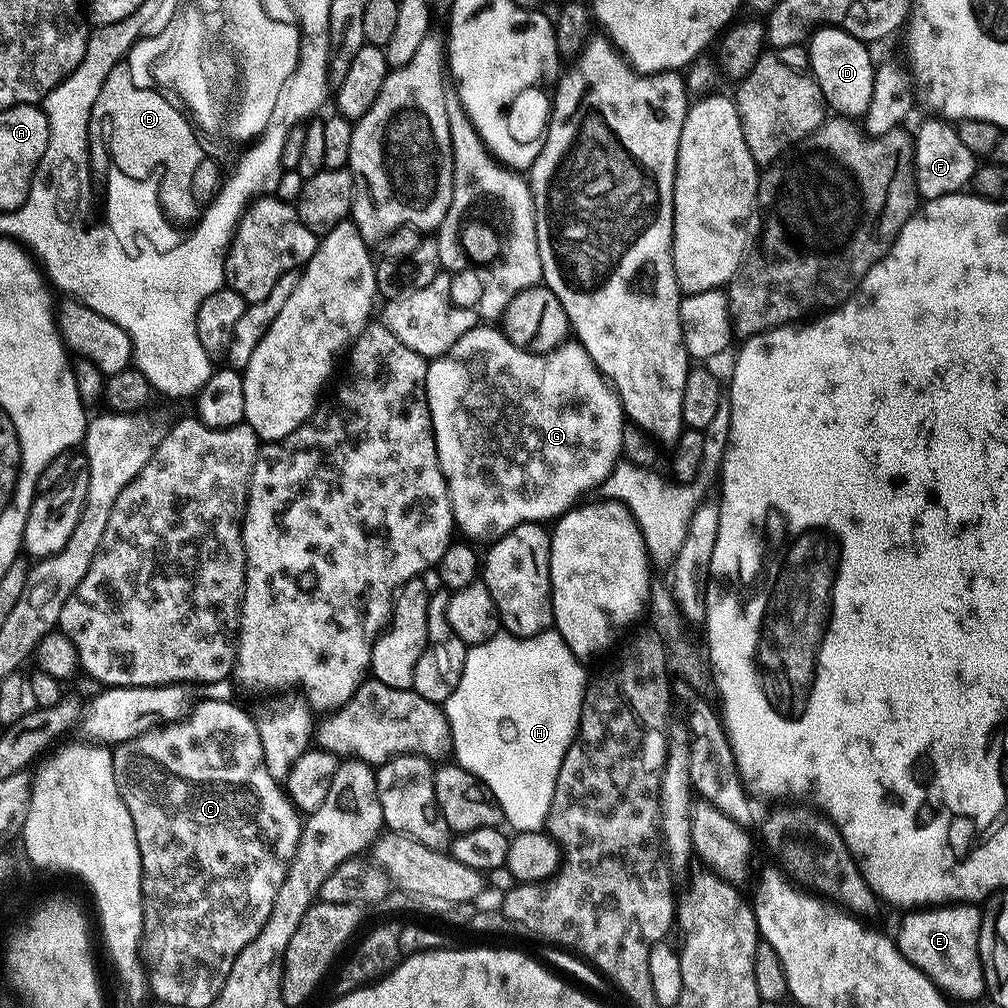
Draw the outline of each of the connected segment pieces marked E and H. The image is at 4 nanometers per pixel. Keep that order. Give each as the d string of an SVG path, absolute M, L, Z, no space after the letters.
M975 903L945 904L929 906L923 910L912 910L894 932L897 948L922 974L931 978L932 983L949 997L958 996L962 1000L976 1000L985 995L984 967L980 961L980 922L982 912Z
M554 630L543 632L538 636L509 636L498 634L481 644L469 647L466 654L466 662L462 670L462 678L458 678L458 686L454 686L454 694L443 704L444 717L448 720L448 730L452 735L451 755L455 763L465 768L470 775L475 776L484 785L489 796L495 800L500 807L501 817L512 827L513 833L538 832L545 827L550 802L554 798L558 770L562 766L562 758L566 758L566 750L576 738L576 731L580 729L580 707L584 701L584 690L586 687L585 665L576 659L576 655L566 646L564 639Z

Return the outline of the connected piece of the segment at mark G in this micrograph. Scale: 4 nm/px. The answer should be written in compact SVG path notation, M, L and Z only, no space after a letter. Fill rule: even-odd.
M469 327L468 332L462 334L462 338L458 338L458 342L454 342L454 346L446 355L435 357L429 363L426 386L424 387L428 391L432 437L438 450L440 469L446 478L452 518L459 535L461 532L464 535L461 537L471 538L473 541L484 539L484 541L487 541L489 538L502 536L504 533L514 530L514 526L519 524L555 522L564 513L577 507L578 502L587 497L584 496L587 492L594 491L596 487L597 491L611 477L608 475L611 474L616 459L619 461L622 456L620 447L622 446L622 434L626 427L624 407L620 404L619 396L616 395L615 389L596 368L596 363L590 358L590 354L586 354L586 350L578 342L571 342L572 344L561 343L551 350L532 352L536 350L515 348L503 331L500 331L497 327L480 327L484 328Z

